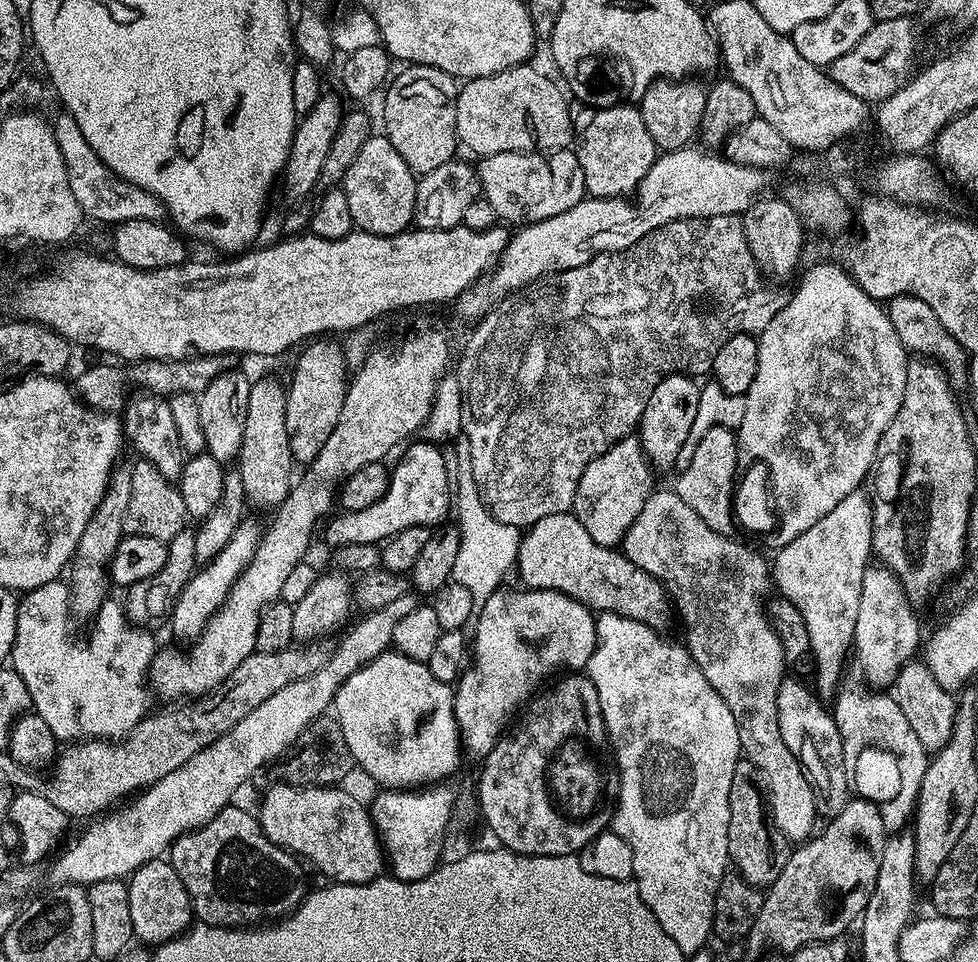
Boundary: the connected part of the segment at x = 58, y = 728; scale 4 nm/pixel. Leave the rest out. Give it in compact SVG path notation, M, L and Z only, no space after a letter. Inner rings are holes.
M57 578L23 593L16 605L16 633L10 657L10 666L26 682L31 707L60 742L80 742L91 738L99 742L119 742L131 734L144 717L149 715L148 672L158 651L158 643L147 627L132 623L119 599L109 598L91 621L92 629L84 641L76 640L68 623L74 620L70 611L70 588Z

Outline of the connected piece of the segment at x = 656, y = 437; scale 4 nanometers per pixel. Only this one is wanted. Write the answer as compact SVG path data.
M674 372L671 376L667 376L661 384L654 386L654 394L642 414L638 432L651 463L657 469L672 467L675 469L677 467L676 459L680 455L682 455L681 457L685 455L686 449L693 439L692 432L694 433L696 428L696 419L702 410L700 388L696 384L699 383L693 377L683 372Z

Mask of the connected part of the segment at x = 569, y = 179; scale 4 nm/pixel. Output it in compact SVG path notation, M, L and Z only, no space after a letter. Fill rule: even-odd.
M570 148L550 153L503 151L488 156L488 166L476 169L483 199L490 202L499 221L512 226L545 221L586 198L580 157Z

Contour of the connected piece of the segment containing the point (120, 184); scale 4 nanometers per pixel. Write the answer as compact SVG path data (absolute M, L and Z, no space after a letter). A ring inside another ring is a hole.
M67 110L61 111L61 116L51 121L51 126L54 138L58 142L58 150L62 150L62 162L66 162L70 190L89 221L92 219L100 224L115 226L131 220L165 219L164 203L154 198L154 194L114 174L114 170L110 170L110 166L106 166L106 162L102 162L102 158L98 158L98 154L88 145L82 130L78 130L78 122L74 122Z

